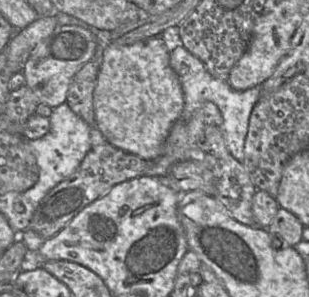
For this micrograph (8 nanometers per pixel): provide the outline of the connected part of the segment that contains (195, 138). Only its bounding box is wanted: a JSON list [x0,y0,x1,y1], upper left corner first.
[164,102,256,226]

